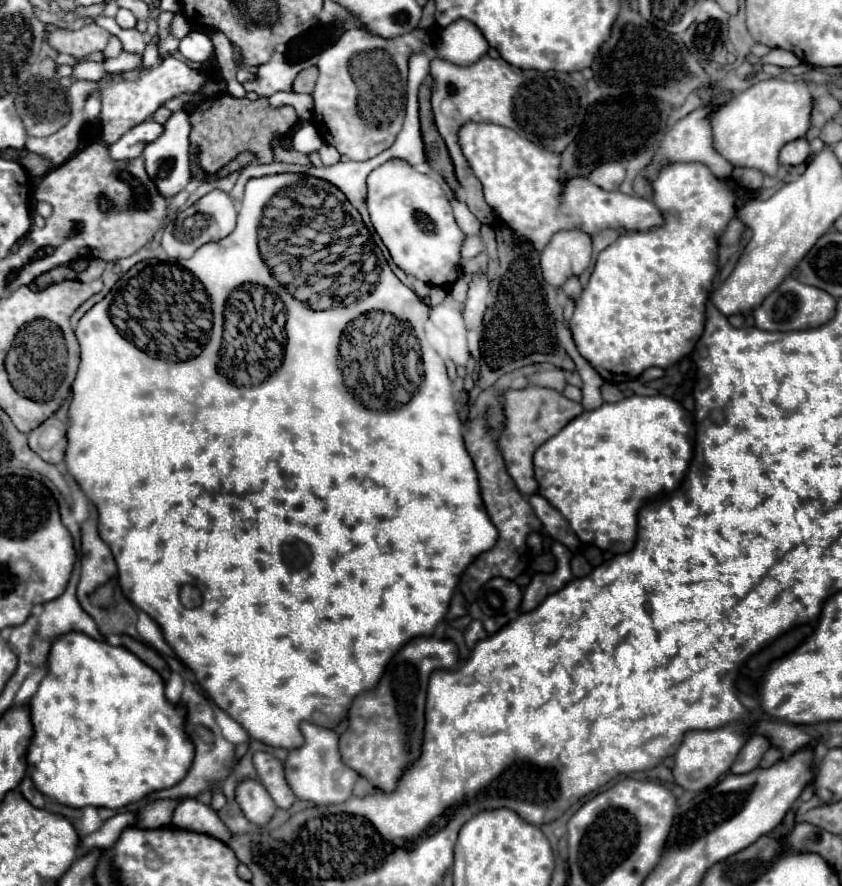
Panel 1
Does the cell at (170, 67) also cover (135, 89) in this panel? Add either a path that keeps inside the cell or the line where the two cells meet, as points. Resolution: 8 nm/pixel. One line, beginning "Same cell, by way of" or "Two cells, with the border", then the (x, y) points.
Same cell, by way of (151, 79)

